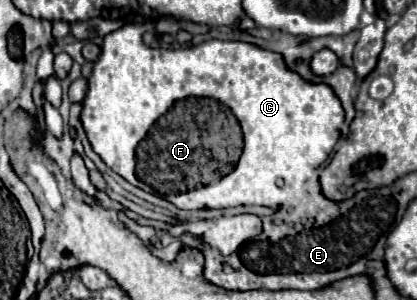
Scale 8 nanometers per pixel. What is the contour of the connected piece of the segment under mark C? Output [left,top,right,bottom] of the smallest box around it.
[81,20,349,209]

